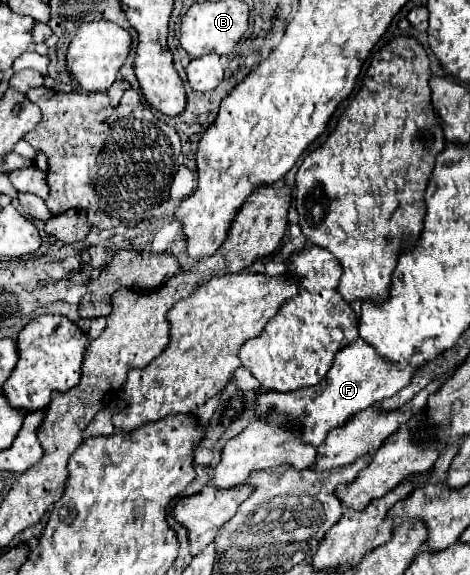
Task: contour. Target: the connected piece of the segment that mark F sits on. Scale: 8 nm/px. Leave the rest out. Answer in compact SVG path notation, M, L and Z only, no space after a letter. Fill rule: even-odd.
M358 338L354 344L342 348L336 354L334 366L330 368L330 372L326 374L326 378L320 382L318 388L310 386L294 392L260 390L256 394L254 412L264 422L290 426L290 430L300 432L302 442L310 446L320 446L332 428L344 426L358 412L376 406L384 398L390 398L406 384L410 384L414 372L416 370L410 366L400 370L398 366L390 366L388 362L382 362L382 358L376 356L374 348Z

